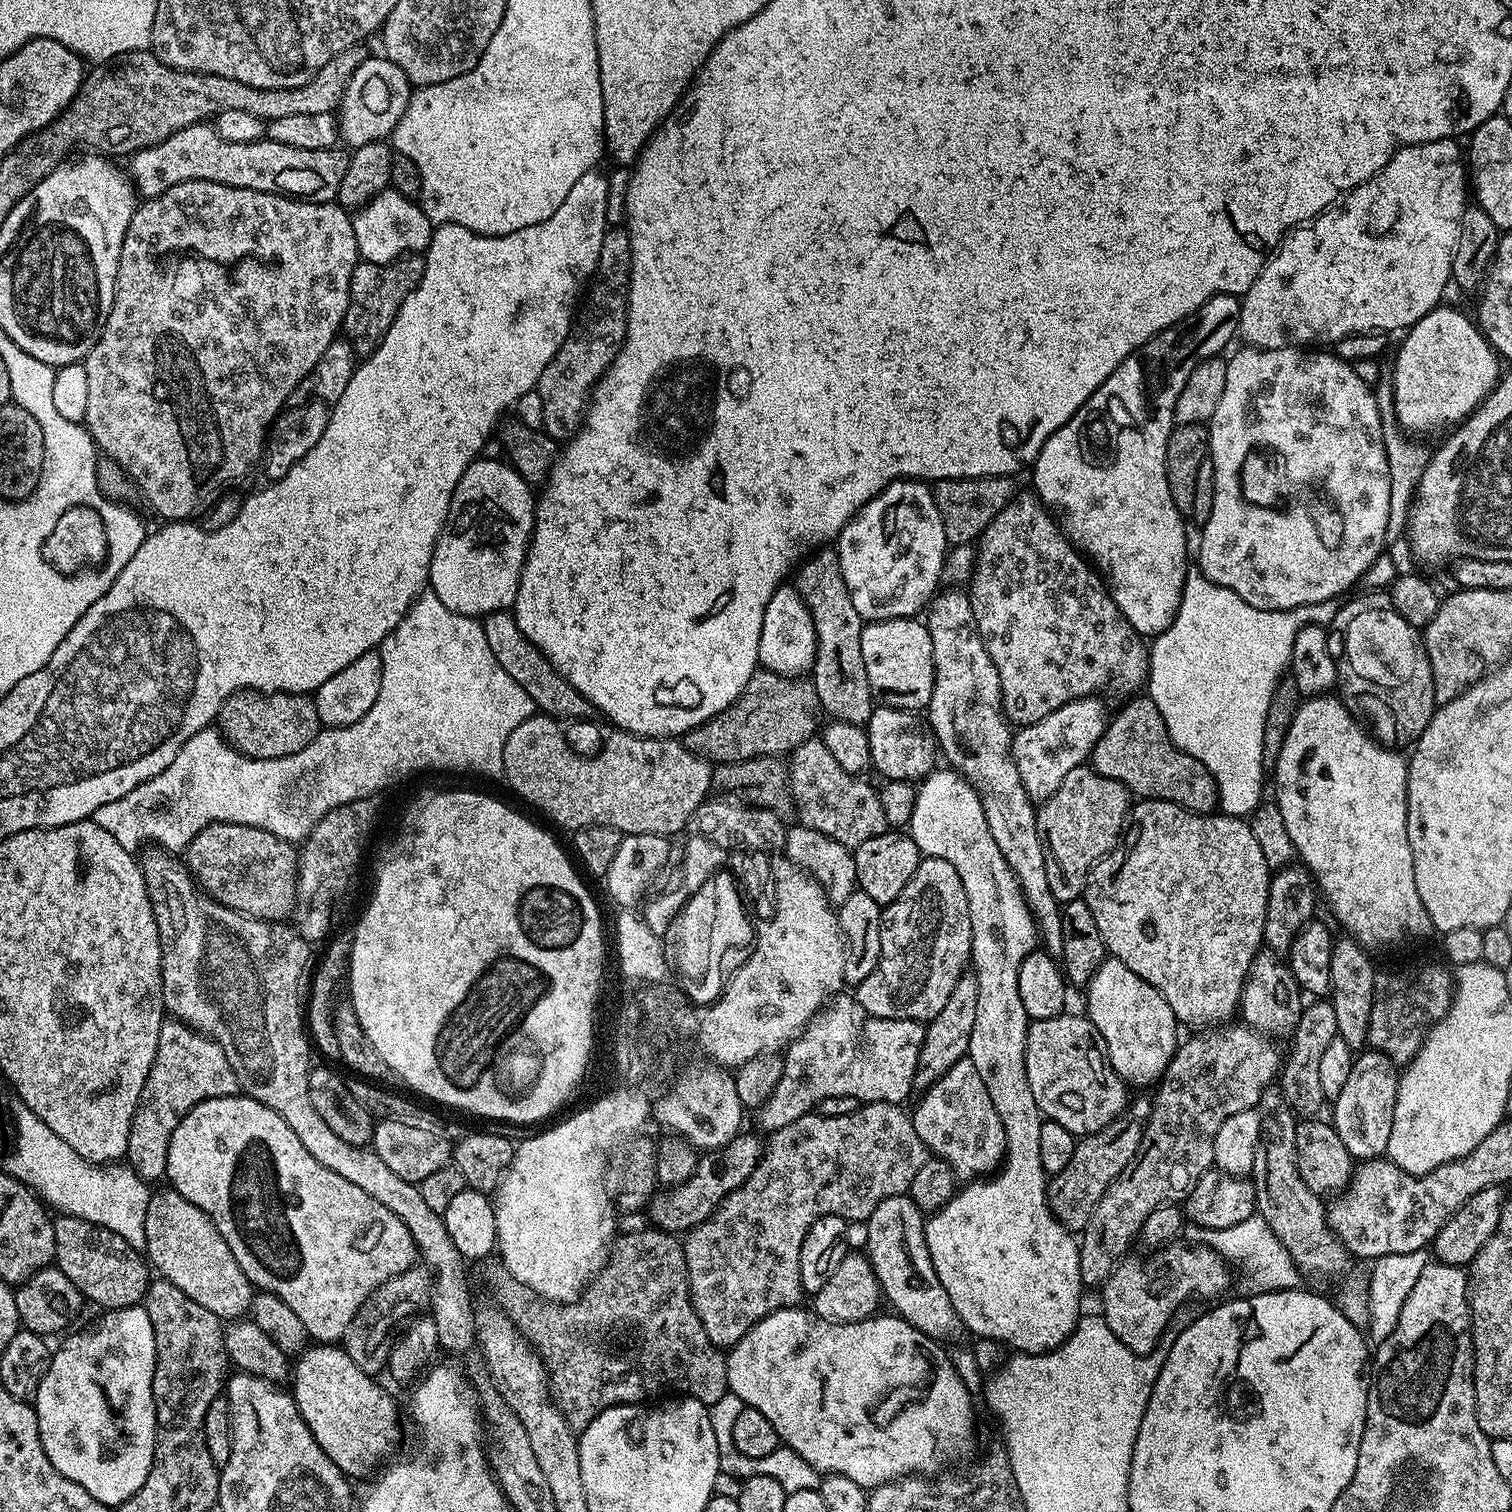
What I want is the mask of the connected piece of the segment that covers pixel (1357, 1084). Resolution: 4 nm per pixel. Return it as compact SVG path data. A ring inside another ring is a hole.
M1364 1050L1353 1059L1346 1086L1342 1086L1338 1098L1331 1105L1330 1123L1336 1129L1338 1138L1342 1138L1342 1146L1346 1146L1348 1153L1357 1161L1380 1158L1387 1153L1400 1078L1397 1065L1386 1054Z

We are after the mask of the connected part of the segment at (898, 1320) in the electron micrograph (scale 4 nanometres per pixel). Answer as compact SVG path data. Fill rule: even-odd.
M793 1306L793 1307L790 1307L790 1308L779 1308L779 1309L778 1309L778 1310L774 1310L774 1311L773 1311L773 1312L771 1312L771 1313L770 1313L770 1314L766 1314L766 1318L762 1318L762 1319L761 1319L761 1320L759 1320L759 1322L757 1322L757 1324L755 1324L755 1326L753 1326L753 1327L752 1327L752 1328L751 1328L751 1329L750 1329L750 1330L746 1330L746 1334L745 1334L745 1335L744 1335L744 1337L743 1337L743 1338L742 1338L742 1339L741 1339L741 1340L739 1340L739 1342L738 1342L738 1343L737 1343L737 1344L733 1344L733 1345L732 1345L732 1347L731 1347L731 1349L730 1349L730 1351L729 1351L729 1352L728 1352L728 1353L727 1353L727 1356L726 1356L726 1359L727 1359L727 1362L728 1362L728 1386L729 1386L729 1389L730 1389L730 1391L731 1391L731 1392L733 1392L733 1393L734 1393L734 1394L735 1394L735 1395L736 1395L736 1396L737 1396L737 1397L738 1397L738 1398L739 1398L739 1399L740 1399L740 1401L741 1401L741 1402L743 1402L743 1403L744 1403L744 1405L746 1405L746 1406L747 1406L747 1407L750 1407L750 1408L753 1408L753 1409L754 1409L754 1410L762 1410L762 1414L766 1414L766 1418L770 1418L770 1424L771 1424L771 1425L772 1425L772 1426L774 1426L774 1430L775 1430L775 1431L776 1431L776 1432L777 1432L777 1434L778 1434L778 1435L779 1435L779 1436L780 1436L780 1439L781 1439L781 1441L783 1441L783 1443L784 1443L784 1444L785 1444L785 1445L787 1445L787 1447L789 1447L789 1448L792 1448L792 1449L794 1449L794 1451L796 1451L796 1453L798 1453L798 1454L799 1454L799 1455L800 1455L800 1456L801 1456L801 1457L802 1457L802 1458L806 1458L806 1462L810 1462L810 1466L811 1466L811 1467L812 1467L812 1468L814 1468L814 1469L816 1469L816 1471L817 1471L817 1472L819 1472L819 1473L821 1473L821 1474L842 1474L842 1475L843 1475L843 1476L845 1476L845 1477L846 1477L846 1478L854 1478L854 1482L858 1482L858 1483L859 1483L859 1484L860 1484L860 1485L861 1485L861 1486L862 1486L862 1487L863 1487L863 1488L864 1488L864 1489L866 1489L866 1490L871 1490L871 1489L873 1489L873 1488L876 1488L876 1487L877 1487L877 1485L879 1485L879 1484L883 1484L883 1483L885 1483L885 1482L887 1482L887 1481L890 1481L890 1480L896 1480L896 1479L899 1479L899 1478L900 1478L900 1477L901 1477L901 1476L904 1476L904 1475L911 1475L911 1474L912 1474L912 1473L916 1473L916 1474L924 1474L924 1473L927 1473L927 1472L928 1472L928 1471L929 1471L929 1470L928 1470L928 1469L927 1469L927 1468L936 1468L936 1467L937 1467L937 1468L936 1468L936 1469L939 1469L939 1468L940 1468L940 1467L941 1467L941 1466L944 1466L944 1465L940 1465L940 1466L939 1466L939 1464L944 1464L944 1463L946 1463L946 1462L947 1462L947 1460L952 1460L952 1459L954 1459L954 1458L955 1458L955 1456L960 1456L960 1455L962 1455L962 1454L963 1454L963 1452L964 1452L964 1451L966 1451L966 1450L967 1450L967 1448L968 1448L968 1447L970 1447L970 1446L971 1446L971 1444L972 1444L972 1431L974 1431L974 1430L975 1430L975 1428L976 1428L976 1412L975 1412L975 1410L974 1410L974 1409L972 1409L972 1396L971 1396L971 1394L970 1394L970 1393L968 1393L968 1392L971 1392L971 1391L970 1391L970 1388L969 1388L969 1385L967 1385L967 1384L965 1384L965 1383L964 1383L964 1380L963 1380L963 1378L961 1378L961 1376L960 1376L960 1375L959 1375L959 1374L957 1374L957 1372L956 1372L956 1365L955 1365L955 1363L952 1363L952 1362L951 1362L951 1361L950 1361L950 1358L949 1358L949 1356L948 1356L948 1358L947 1358L947 1356L946 1356L946 1355L945 1355L945 1354L944 1354L944 1352L943 1352L943 1350L942 1350L942 1349L940 1349L940 1348L939 1348L939 1346L938 1346L938 1345L936 1345L936 1344L935 1344L935 1342L937 1342L937 1341L936 1341L936 1340L935 1340L935 1339L933 1339L933 1337L932 1337L932 1336L931 1336L931 1335L928 1335L928 1334L926 1334L926 1333L924 1333L924 1332L920 1332L920 1331L919 1331L919 1330L918 1330L918 1329L916 1329L916 1328L915 1328L915 1326L913 1326L913 1325L911 1325L911 1324L910 1324L910 1322L908 1322L908 1321L906 1321L906 1320L904 1320L904 1319L903 1319L903 1317L901 1317L901 1316L900 1316L900 1315L899 1315L899 1314L891 1314L891 1315L892 1315L892 1316L883 1316L883 1314L877 1314L877 1315L875 1315L875 1316L867 1316L867 1317L866 1317L866 1318L865 1318L865 1319L864 1319L864 1320L859 1320L859 1321L858 1321L858 1322L829 1322L829 1321L827 1321L827 1320L823 1320L823 1318L822 1318L822 1317L820 1317L820 1316L818 1316L818 1315L816 1315L816 1313L815 1313L815 1311L812 1311L812 1310L809 1310L809 1309L808 1309L808 1312L807 1312L807 1310L806 1310L806 1309L804 1309L804 1306Z

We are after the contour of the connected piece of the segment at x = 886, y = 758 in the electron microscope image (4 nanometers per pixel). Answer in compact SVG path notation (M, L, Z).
M876 706L870 714L866 731L870 738L872 768L880 771L885 781L920 782L925 776L937 771L938 745L923 715L903 708Z

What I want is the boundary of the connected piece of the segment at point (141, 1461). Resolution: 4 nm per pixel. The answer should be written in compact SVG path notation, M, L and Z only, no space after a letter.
M143 1306L134 1308L113 1308L103 1313L97 1328L92 1328L89 1332L73 1331L68 1341L61 1348L57 1347L52 1354L52 1361L48 1367L48 1373L42 1378L42 1382L36 1387L34 1393L34 1404L37 1409L48 1411L46 1416L46 1451L49 1456L59 1457L60 1447L63 1446L68 1451L65 1460L55 1461L56 1469L63 1476L69 1476L74 1482L78 1482L99 1502L109 1506L119 1506L125 1504L131 1496L146 1482L146 1478L152 1469L152 1462L156 1458L156 1399L152 1393L154 1386L154 1374L156 1373L156 1339L154 1338L154 1326L150 1322L150 1314Z

